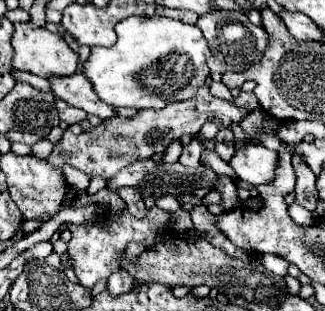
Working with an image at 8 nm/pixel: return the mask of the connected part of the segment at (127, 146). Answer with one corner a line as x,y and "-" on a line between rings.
202,85
192,99
186,99
180,103
168,103
168,107
164,109
142,109
130,119
114,117
108,121
102,121
98,127
92,127
88,119
84,119
82,123
70,125
64,131
64,137
60,139
60,143
54,145
52,153
48,155
48,163
58,169
62,169
64,163
70,163
76,169
88,173
90,177
100,175
104,179
112,179
122,167
128,167
134,161
160,155
166,149
168,141
180,139
184,135
196,135
200,127
212,117
222,119
224,127
230,127
232,121
238,123
246,115
248,113
244,109
232,105
230,101
212,97
210,87

